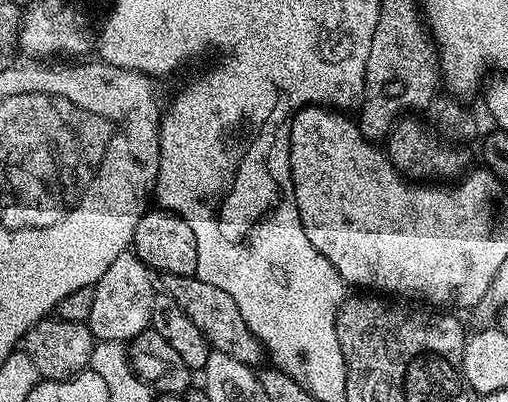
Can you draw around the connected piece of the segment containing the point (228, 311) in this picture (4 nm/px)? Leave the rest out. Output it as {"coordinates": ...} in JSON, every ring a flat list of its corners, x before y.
{"coordinates":[[167,275,163,280,163,292,169,293,184,308,186,315,194,319,198,331,202,331,202,335,215,352,225,353,253,367,259,366,258,363,263,357,265,359,264,345,256,338,254,331,246,327,246,319,242,319,242,311,238,311,238,303,234,303,234,299,226,295,226,291,213,287,211,283,206,283,198,276]]}

